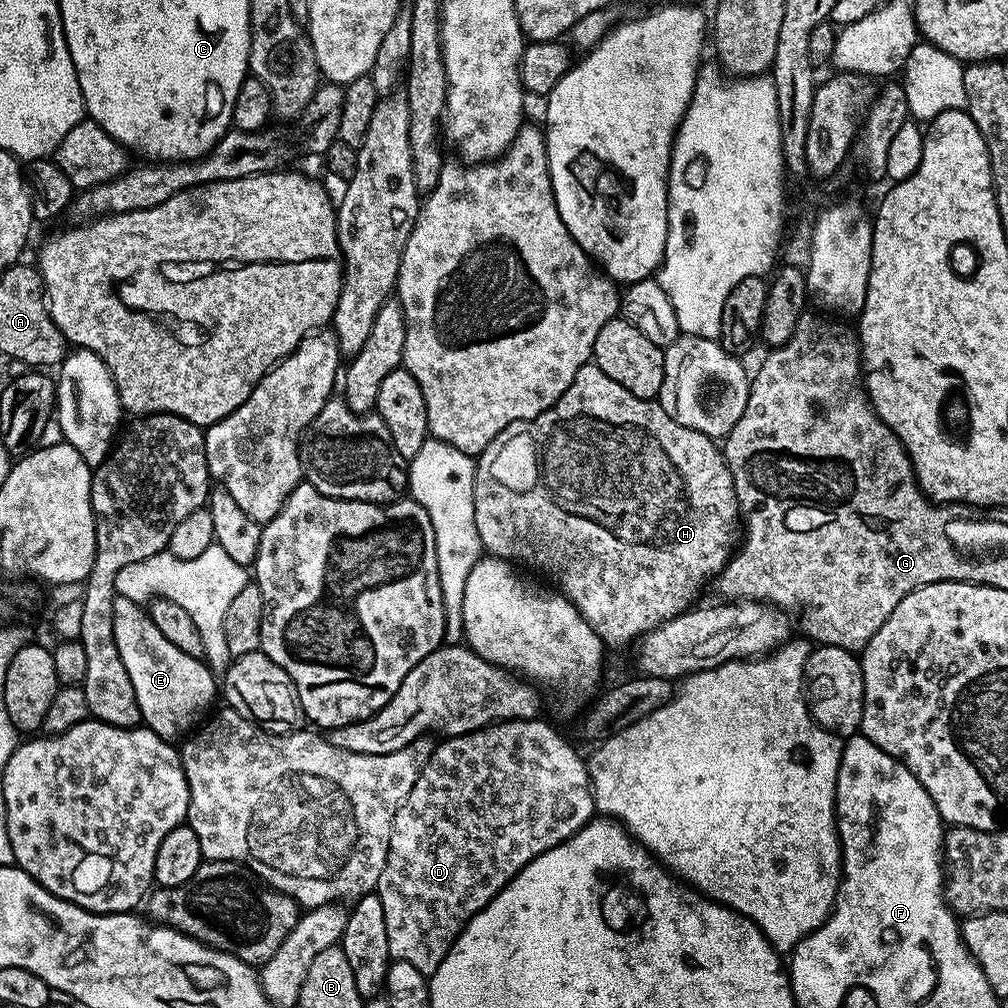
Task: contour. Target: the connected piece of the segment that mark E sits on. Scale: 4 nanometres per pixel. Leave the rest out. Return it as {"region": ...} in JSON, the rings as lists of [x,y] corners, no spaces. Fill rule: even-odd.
{"region":[[[115,595],[112,600],[114,642],[118,654],[125,663],[126,672],[133,683],[135,697],[138,698],[139,710],[143,723],[152,732],[167,740],[189,733],[200,721],[202,714],[209,708],[215,696],[218,696],[218,682],[215,673],[201,659],[182,652],[178,646],[167,641],[158,631],[147,611],[135,600]]]}

